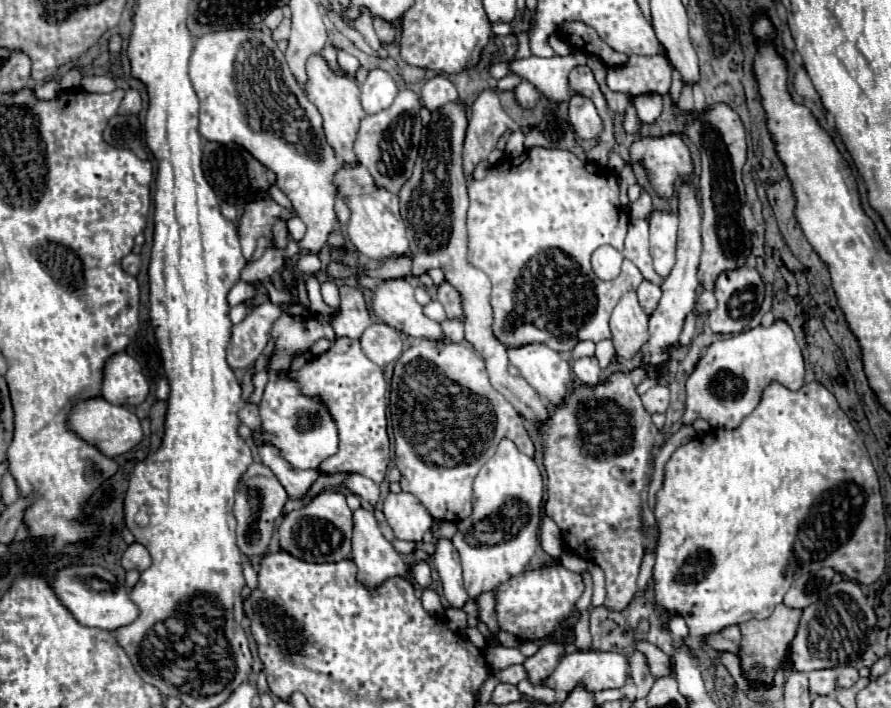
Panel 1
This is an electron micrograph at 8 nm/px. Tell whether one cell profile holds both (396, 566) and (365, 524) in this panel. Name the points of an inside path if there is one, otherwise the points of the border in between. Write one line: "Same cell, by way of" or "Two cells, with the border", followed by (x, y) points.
Same cell, by way of (383, 546)

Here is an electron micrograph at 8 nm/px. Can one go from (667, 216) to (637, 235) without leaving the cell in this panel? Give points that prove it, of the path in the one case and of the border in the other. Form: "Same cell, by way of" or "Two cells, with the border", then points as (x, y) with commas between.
Two cells, with the border (648, 218), (648, 244), (650, 248), (652, 262), (655, 271), (661, 277), (664, 278)

